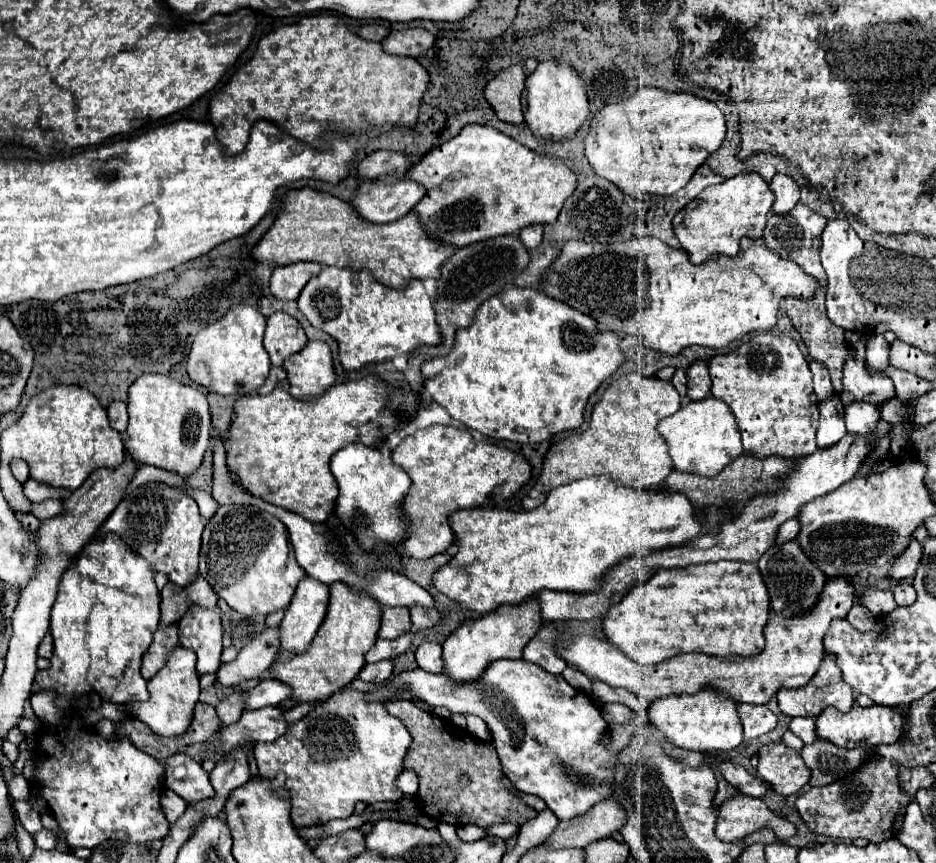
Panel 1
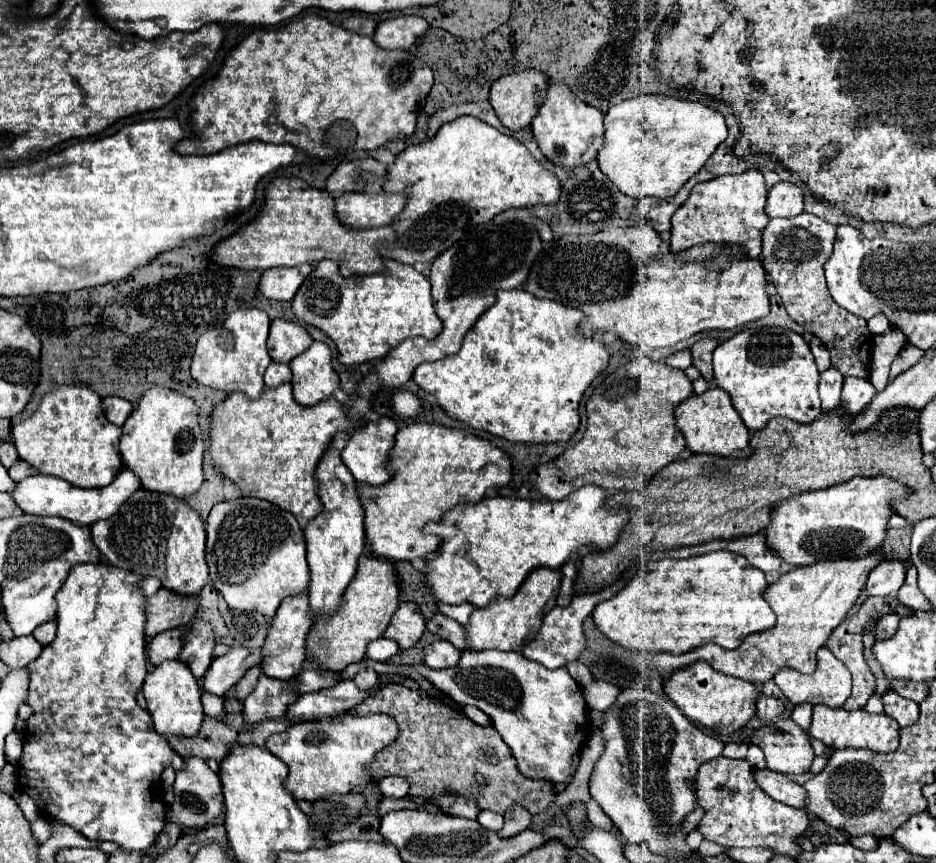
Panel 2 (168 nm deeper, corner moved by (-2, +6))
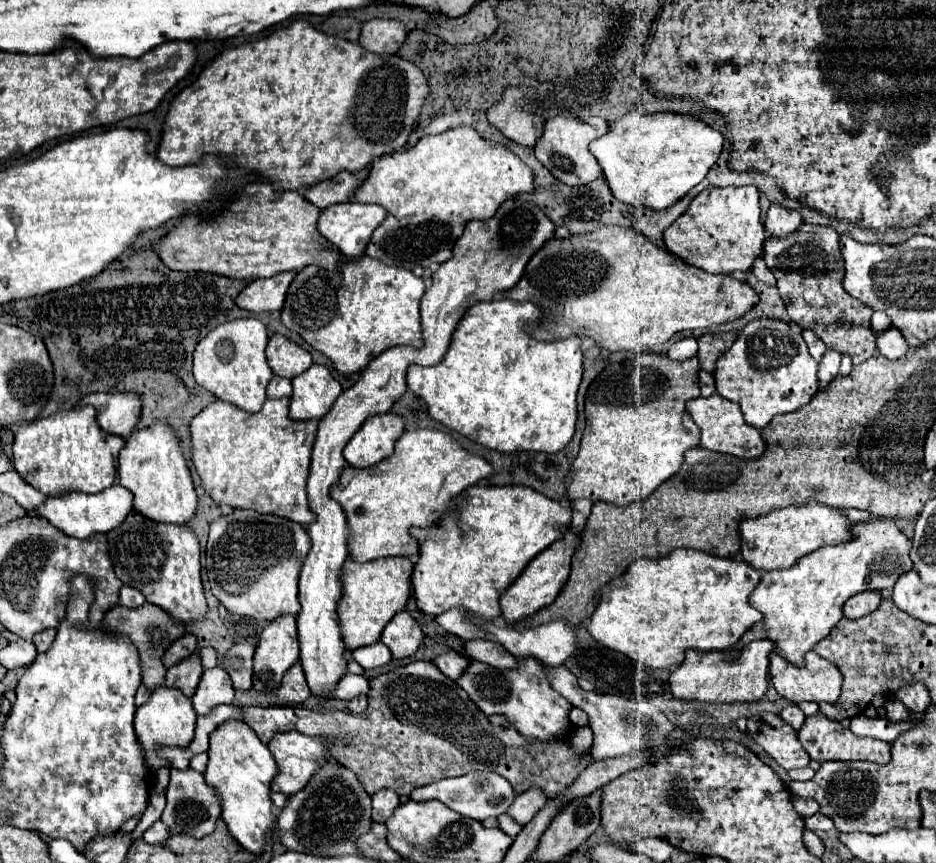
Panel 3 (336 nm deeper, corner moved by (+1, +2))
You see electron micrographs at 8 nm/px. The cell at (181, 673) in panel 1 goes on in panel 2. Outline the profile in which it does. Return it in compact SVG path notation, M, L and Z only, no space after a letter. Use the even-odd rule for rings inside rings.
M167 660L155 670L151 670L143 684L143 694L147 700L147 710L153 720L153 730L161 736L185 736L191 738L199 732L203 722L203 706L201 706L201 688L191 674L191 670L179 660Z

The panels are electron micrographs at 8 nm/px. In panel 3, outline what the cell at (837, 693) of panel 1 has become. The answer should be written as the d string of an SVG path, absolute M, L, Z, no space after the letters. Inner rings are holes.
M772 652L770 654L770 680L772 680L774 688L776 688L776 692L782 698L790 700L790 702L810 700L810 702L828 702L828 704L834 704L838 700L838 696L840 696L844 676L840 674L840 670L832 662L824 660L816 652L808 652L806 654L806 666L804 668L792 666L778 652Z

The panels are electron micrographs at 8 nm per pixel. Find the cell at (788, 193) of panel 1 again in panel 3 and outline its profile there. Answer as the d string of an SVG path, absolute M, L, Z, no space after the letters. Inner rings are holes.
M772 204L766 218L764 218L764 228L776 238L788 236L800 224L802 224L802 216L796 210L790 210L782 204Z

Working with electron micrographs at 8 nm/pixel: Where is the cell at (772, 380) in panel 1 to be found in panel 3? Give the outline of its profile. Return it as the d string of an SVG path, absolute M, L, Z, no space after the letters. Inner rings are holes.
M760 318L748 322L732 348L718 358L714 380L716 392L742 408L744 422L762 430L776 414L796 412L814 398L818 392L816 370L818 362L808 354L808 346L798 330L776 318Z

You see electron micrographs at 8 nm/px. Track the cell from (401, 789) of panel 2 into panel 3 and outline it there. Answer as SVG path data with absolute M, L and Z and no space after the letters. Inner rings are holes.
M380 790L372 796L372 820L374 822L386 822L388 814L394 812L394 808L400 804L398 794L394 790Z

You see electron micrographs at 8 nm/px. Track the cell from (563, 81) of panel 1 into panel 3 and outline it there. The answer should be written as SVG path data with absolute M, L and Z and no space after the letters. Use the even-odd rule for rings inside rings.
M554 116L544 122L544 130L542 130L540 140L534 146L534 154L536 154L538 162L542 162L560 182L564 182L568 186L582 186L582 184L588 184L602 176L602 170L600 170L596 158L592 156L592 152L588 150L588 146L592 140L604 136L606 132L608 132L608 122L598 116L592 116L590 122Z

